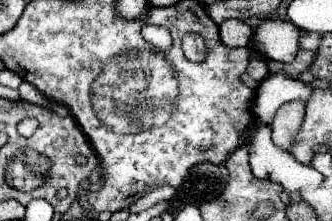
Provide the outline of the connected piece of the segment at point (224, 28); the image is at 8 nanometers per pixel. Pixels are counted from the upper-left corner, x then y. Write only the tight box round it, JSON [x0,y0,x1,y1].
[219,20,251,46]

